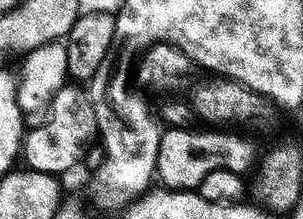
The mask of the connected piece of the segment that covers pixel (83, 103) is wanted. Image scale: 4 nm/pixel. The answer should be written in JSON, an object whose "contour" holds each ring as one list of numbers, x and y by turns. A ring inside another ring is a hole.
{"contour":[[66,85,55,93,49,103,45,123,30,130,23,144,23,163,31,171,42,171,48,175,60,176,61,171,69,171,85,158,85,148,98,134,96,117,92,105,84,92,77,92,74,86]]}

